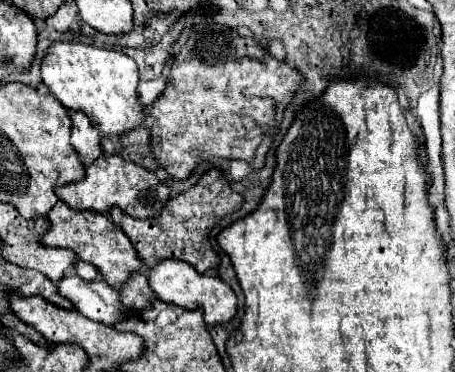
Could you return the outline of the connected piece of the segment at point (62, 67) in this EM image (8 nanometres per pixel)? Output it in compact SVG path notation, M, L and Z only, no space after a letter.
M53 41L41 59L41 79L67 109L81 109L101 135L121 135L143 125L143 107L135 95L139 81L137 63L119 51L75 41Z

